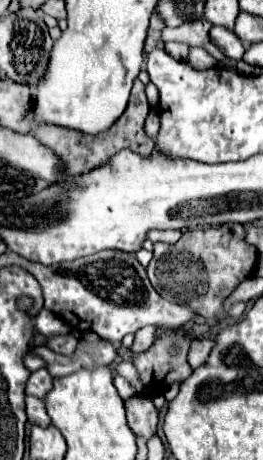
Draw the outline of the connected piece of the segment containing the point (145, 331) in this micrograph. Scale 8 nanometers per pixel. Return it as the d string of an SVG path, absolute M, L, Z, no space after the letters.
M146 326L142 330L136 332L136 338L134 338L134 344L130 348L130 352L136 356L136 354L142 354L146 352L152 344L154 344L154 336L156 336L156 330L152 326Z

